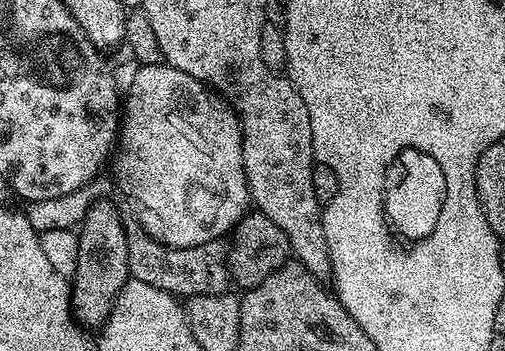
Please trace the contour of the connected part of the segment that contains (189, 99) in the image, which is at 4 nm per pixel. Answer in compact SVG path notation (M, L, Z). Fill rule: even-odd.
M165 62L160 64L143 64L139 67L136 78L132 82L132 90L125 93L124 111L120 116L120 135L116 141L116 160L118 156L118 184L140 204L144 211L154 215L155 228L153 235L163 244L177 248L191 248L200 246L204 242L222 240L226 235L233 233L242 217L247 215L251 207L250 190L244 174L244 154L242 153L242 127L238 124L238 116L234 109L218 95L212 88L207 88L202 81L192 78L192 74L184 74L184 70L176 70Z

